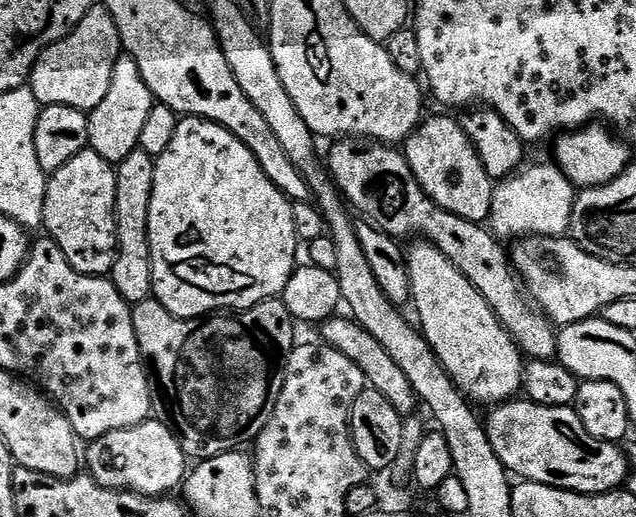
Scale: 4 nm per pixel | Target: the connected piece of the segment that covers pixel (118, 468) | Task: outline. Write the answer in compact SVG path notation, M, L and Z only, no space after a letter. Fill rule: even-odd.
M152 417L145 420L144 423L139 423L135 427L126 427L125 429L117 429L113 433L105 433L105 437L101 437L100 439L92 439L90 440L88 449L85 451L85 463L87 463L91 468L89 468L90 474L94 476L94 478L98 479L100 483L103 484L104 487L117 487L125 491L137 491L140 495L153 495L156 497L166 496L168 493L174 492L171 491L180 486L184 482L185 476L189 471L189 459L188 456L184 455L183 450L181 449L181 445L177 441L177 437L173 434L167 426L163 423L160 423L158 419Z

